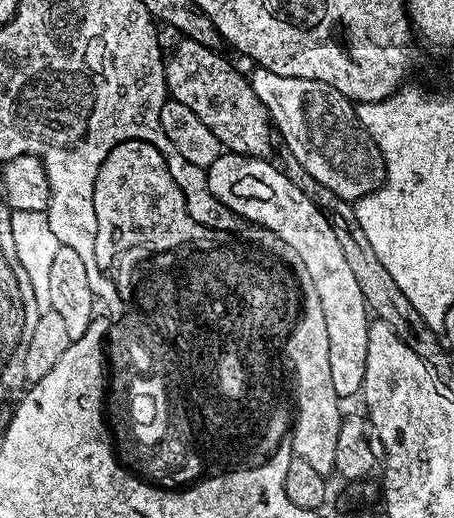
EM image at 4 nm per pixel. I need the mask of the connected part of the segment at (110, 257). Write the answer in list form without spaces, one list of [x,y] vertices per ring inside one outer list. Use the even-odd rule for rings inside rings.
[[[143,140],[120,142],[111,150],[108,158],[104,158],[94,183],[94,208],[98,223],[96,266],[104,270],[110,270],[117,260],[124,259],[129,252],[134,252],[137,248],[143,248],[146,254],[171,252],[183,244],[205,240],[208,236],[208,229],[200,226],[200,222],[196,222],[192,214],[188,214],[186,195],[180,190],[180,186],[176,186],[176,178],[172,178],[168,162],[162,157],[160,150]]]

